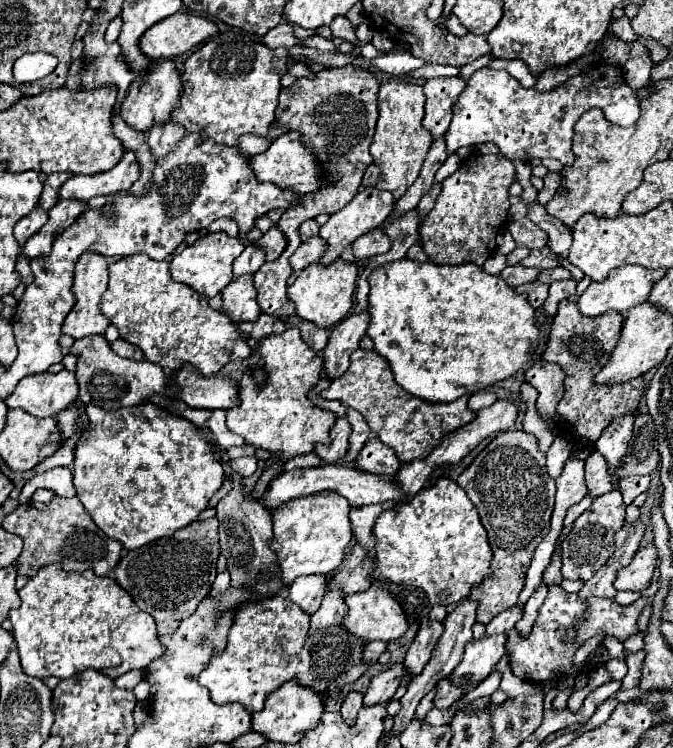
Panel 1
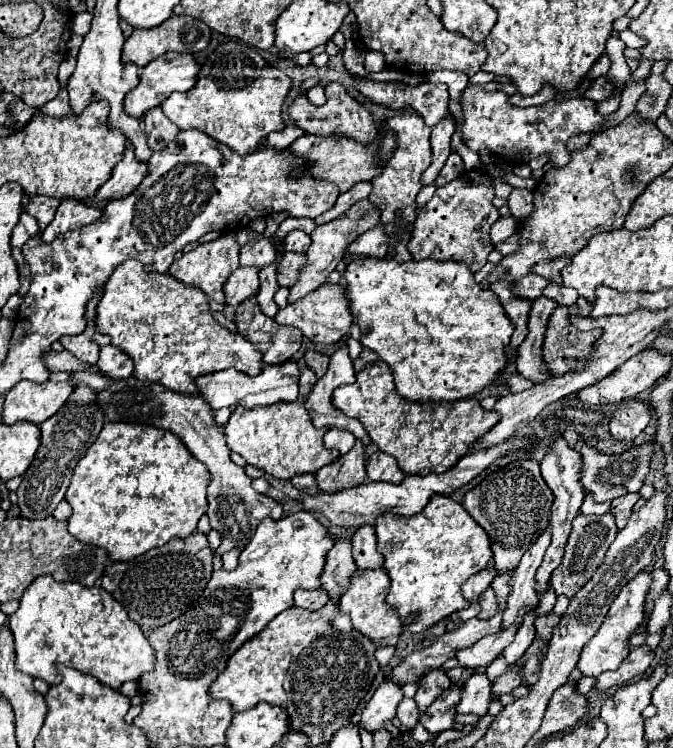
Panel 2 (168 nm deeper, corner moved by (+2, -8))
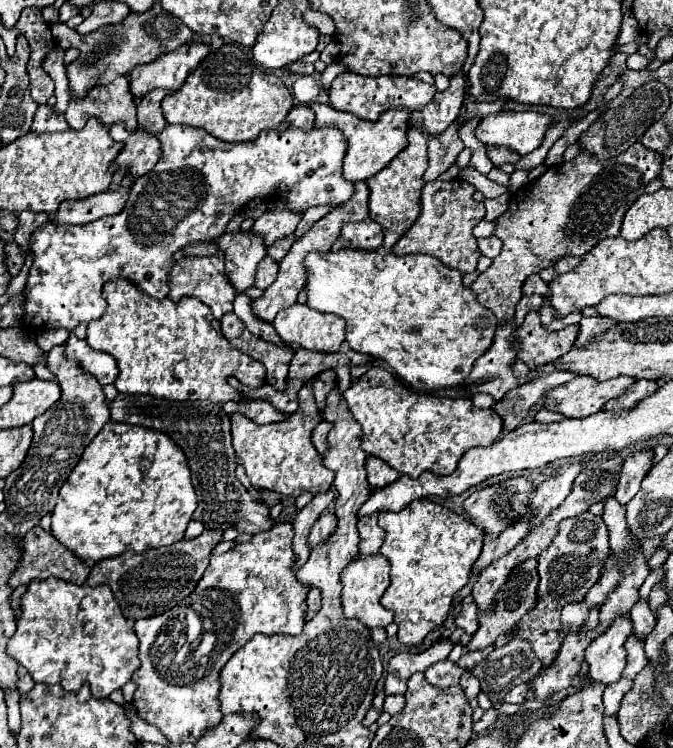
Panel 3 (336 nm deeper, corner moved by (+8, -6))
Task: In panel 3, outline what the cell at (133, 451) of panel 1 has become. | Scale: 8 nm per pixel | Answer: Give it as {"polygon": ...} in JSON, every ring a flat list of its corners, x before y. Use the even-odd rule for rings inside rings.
{"polygon":[[108,422,84,450,80,462,60,488,56,508,52,510,52,536,72,550,80,560,98,562,118,556,126,550,142,554,146,548,170,546,184,538,198,498,192,488,188,462,178,444,166,434,142,426]]}

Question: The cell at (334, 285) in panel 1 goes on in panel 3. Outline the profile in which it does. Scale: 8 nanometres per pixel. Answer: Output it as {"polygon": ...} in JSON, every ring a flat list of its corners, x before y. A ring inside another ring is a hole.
{"polygon":[[294,304,288,310,280,310,274,318,274,330,286,344,298,344,300,348,314,350,314,352,338,352,340,344,344,342,344,320,332,314,322,314,306,304]]}

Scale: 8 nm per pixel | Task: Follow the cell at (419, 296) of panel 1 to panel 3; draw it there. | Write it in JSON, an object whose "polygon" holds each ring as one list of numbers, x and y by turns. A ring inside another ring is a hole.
{"polygon":[[340,248,338,252,312,252,304,258,306,304,322,314,336,314,346,322,346,342,356,352,382,358,414,392,436,392,466,382,472,364,494,340,496,316,484,308,470,288,462,286,462,274,446,268,432,256,394,256,372,250]]}

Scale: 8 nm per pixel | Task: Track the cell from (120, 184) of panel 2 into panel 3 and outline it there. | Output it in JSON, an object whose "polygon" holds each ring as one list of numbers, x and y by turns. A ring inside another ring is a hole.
{"polygon":[[120,122,110,128,110,136,128,136,124,150,116,158,118,168,126,168,132,176,144,176,152,170,162,154,160,142,156,136,138,128,136,132,128,132]]}

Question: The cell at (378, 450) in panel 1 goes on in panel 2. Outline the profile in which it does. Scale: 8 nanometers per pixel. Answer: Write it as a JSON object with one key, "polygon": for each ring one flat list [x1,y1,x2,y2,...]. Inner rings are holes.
{"polygon":[[380,450,372,452,366,460,366,474,368,480,372,482,392,482,392,484,400,484,404,480,404,472,398,468,396,460]]}

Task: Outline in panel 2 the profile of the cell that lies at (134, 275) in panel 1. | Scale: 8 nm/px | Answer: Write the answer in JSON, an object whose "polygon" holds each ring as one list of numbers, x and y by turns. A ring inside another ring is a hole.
{"polygon":[[126,260,120,264,104,284,102,298,96,308,96,326,100,334,112,338,112,346,120,348,134,360,134,376,140,382,160,382,170,390,182,394,196,394,194,378,202,374,236,368,248,376,256,376,262,370,262,354,242,336,222,328,208,310,206,294,198,288,186,286,168,274,152,274,142,268,138,260]]}

